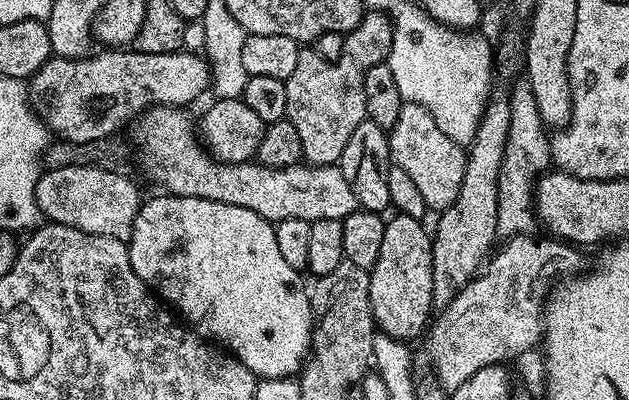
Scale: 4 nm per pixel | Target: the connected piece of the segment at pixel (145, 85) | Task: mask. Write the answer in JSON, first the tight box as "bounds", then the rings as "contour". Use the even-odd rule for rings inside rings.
{"bounds":[28,47,211,145],"contour":[[[106,47],[98,52],[102,53],[95,52],[85,57],[51,56],[28,81],[28,100],[34,106],[35,113],[41,117],[42,124],[51,134],[57,135],[63,141],[71,141],[73,145],[83,145],[96,139],[115,136],[121,125],[129,126],[155,105],[190,107],[202,92],[211,88],[211,67],[202,55],[197,57],[194,53],[186,53],[187,51],[148,55],[139,53],[133,47]],[[101,101],[114,102],[94,109],[94,105],[100,104]]]}

